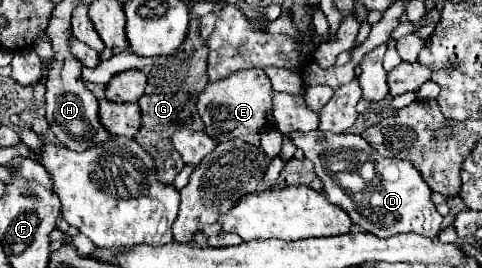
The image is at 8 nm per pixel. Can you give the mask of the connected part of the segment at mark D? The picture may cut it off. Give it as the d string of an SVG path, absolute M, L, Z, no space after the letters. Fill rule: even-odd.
M291 133L289 135L309 161L315 165L317 177L323 181L323 195L333 205L341 207L361 231L377 237L389 237L395 233L421 233L425 237L437 237L443 217L435 209L431 199L433 189L425 183L421 173L401 159L381 157L369 147L361 135L353 133ZM377 161L377 173L367 163Z

